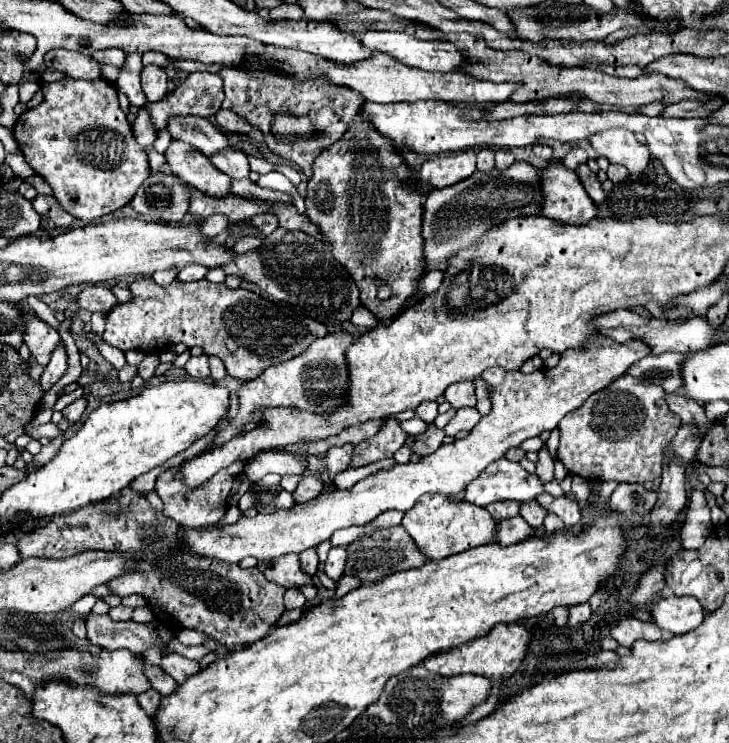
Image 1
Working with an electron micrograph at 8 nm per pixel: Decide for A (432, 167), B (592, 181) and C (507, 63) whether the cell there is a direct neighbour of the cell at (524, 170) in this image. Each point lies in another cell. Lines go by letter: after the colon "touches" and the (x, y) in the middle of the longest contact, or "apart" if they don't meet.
A: touches (454, 183)
B: apart
C: apart

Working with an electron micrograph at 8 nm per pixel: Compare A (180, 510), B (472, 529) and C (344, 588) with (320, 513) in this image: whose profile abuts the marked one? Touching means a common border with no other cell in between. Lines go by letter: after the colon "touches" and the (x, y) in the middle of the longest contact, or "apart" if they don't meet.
A: touches (203, 527)
B: touches (423, 495)
C: apart

